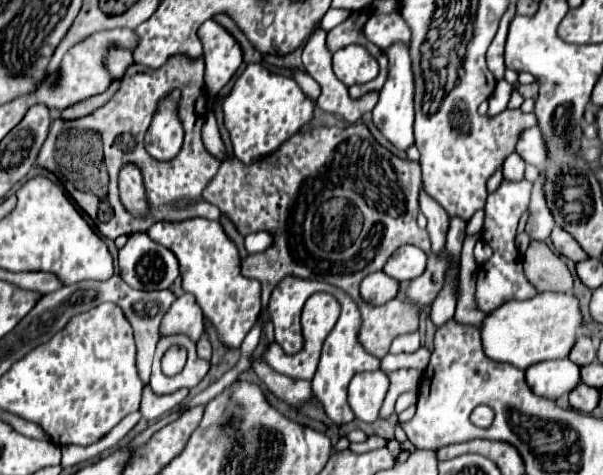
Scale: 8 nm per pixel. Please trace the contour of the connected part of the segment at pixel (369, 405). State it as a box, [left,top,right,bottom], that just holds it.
[348,371,389,423]

